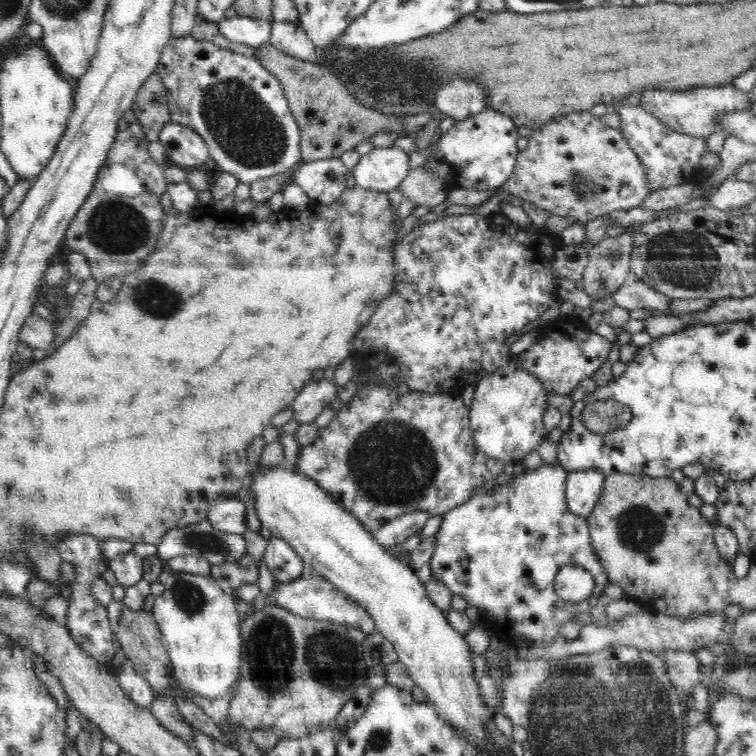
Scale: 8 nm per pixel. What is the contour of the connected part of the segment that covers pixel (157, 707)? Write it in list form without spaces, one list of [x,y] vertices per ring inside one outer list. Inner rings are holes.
[[[156,696],[154,702],[150,705],[149,711],[159,720],[159,723],[164,728],[192,744],[194,730],[185,721],[173,700],[164,696]]]

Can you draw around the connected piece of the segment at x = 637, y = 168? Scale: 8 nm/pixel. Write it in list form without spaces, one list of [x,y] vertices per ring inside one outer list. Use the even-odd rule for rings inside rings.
[[[580,111],[567,115],[560,115],[534,130],[524,150],[519,150],[516,166],[512,176],[504,182],[501,190],[506,190],[519,200],[529,202],[541,210],[547,210],[554,216],[567,216],[576,223],[586,224],[614,211],[628,210],[638,207],[639,204],[651,193],[647,183],[647,176],[636,153],[625,141],[619,129],[613,129],[604,124],[590,111]],[[620,186],[632,186],[633,193],[626,198],[620,197]]]

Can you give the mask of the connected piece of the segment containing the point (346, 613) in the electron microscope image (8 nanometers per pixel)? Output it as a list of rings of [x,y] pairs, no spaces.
[[[307,572],[304,576],[292,580],[288,584],[276,583],[266,596],[266,602],[267,605],[278,605],[304,618],[335,622],[340,626],[355,628],[366,635],[374,634],[377,631],[374,619],[370,617],[370,613],[366,609],[352,600],[345,592],[338,590],[329,580],[311,572]]]

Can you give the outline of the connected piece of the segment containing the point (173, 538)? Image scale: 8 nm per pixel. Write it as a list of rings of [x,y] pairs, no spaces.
[[[208,519],[200,523],[186,525],[182,528],[168,530],[157,544],[157,555],[160,559],[168,561],[177,556],[201,556],[206,558],[210,565],[241,562],[247,554],[246,540],[241,534],[230,534],[212,526]]]

